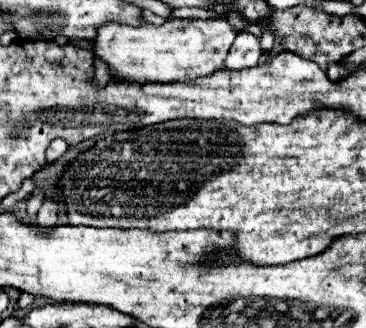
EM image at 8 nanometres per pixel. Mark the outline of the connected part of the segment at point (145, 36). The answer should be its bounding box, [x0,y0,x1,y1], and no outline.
[92,20,238,84]

